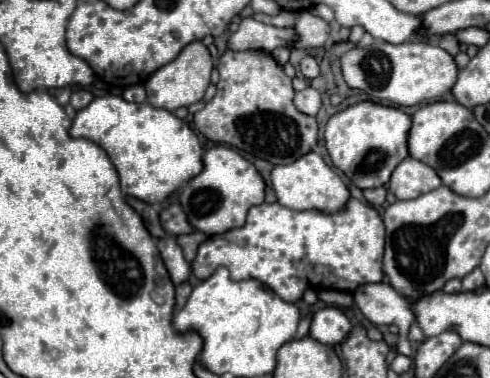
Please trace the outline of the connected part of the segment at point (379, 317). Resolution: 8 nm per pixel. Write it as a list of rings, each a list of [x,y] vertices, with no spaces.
[[[373,283],[373,285],[359,285],[353,291],[355,305],[361,313],[375,325],[397,325],[399,327],[399,347],[397,353],[405,357],[413,357],[407,333],[415,315],[409,307],[409,301],[401,297],[389,283]]]

